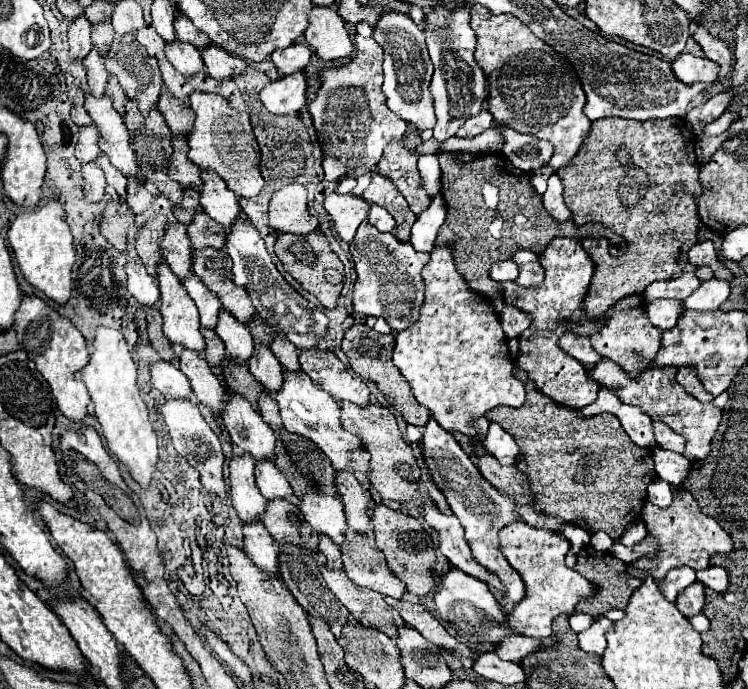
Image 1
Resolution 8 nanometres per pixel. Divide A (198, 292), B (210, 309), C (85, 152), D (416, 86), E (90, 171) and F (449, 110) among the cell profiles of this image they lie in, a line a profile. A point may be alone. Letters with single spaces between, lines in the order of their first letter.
A B
C
D
E
F

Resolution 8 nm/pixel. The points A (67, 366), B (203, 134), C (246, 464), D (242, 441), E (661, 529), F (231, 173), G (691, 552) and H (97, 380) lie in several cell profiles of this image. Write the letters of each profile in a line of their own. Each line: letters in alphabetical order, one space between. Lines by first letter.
A
B F
C
D
E G
H

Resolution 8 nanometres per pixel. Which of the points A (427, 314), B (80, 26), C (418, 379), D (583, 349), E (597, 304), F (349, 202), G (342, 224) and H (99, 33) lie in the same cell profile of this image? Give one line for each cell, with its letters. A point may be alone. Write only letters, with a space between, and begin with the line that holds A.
A C
B
D
E
F G
H

